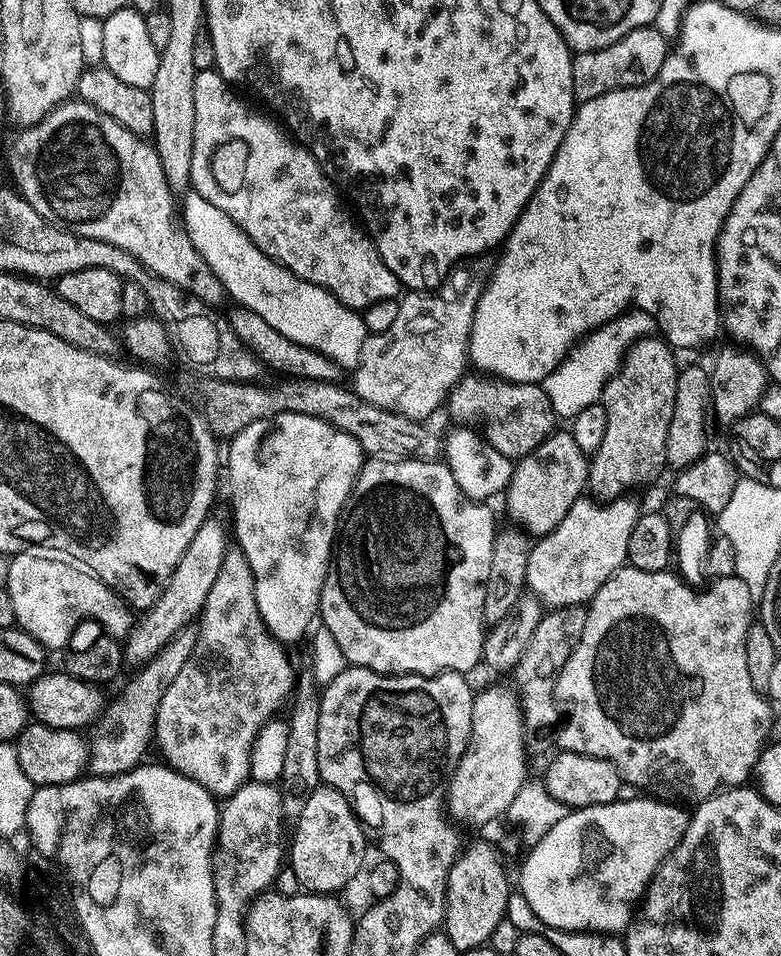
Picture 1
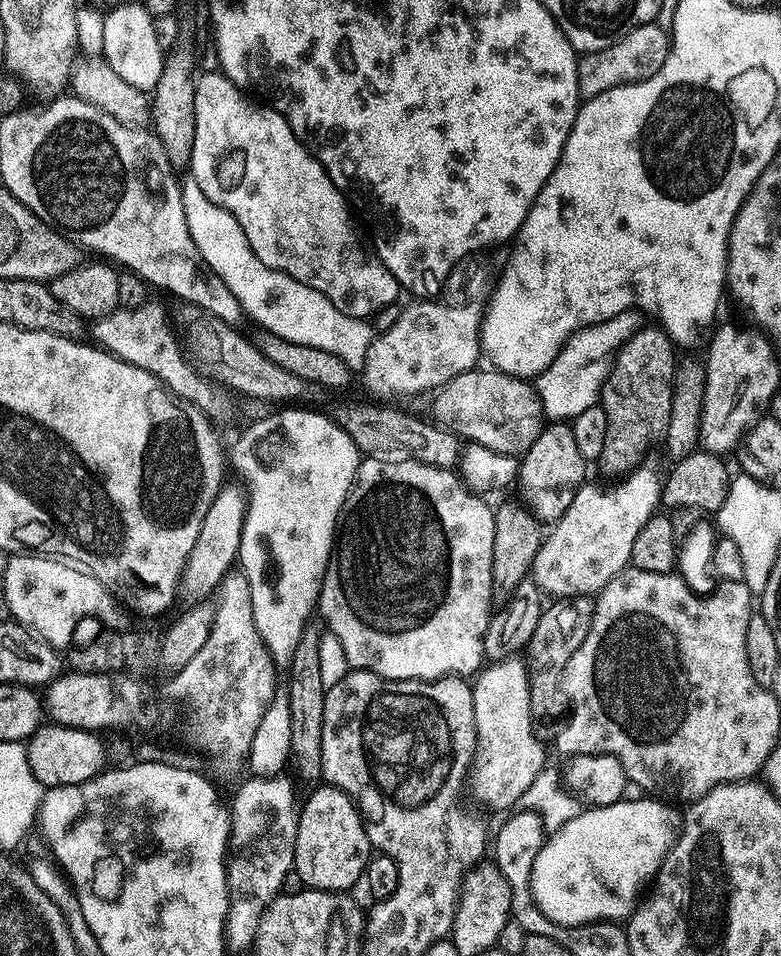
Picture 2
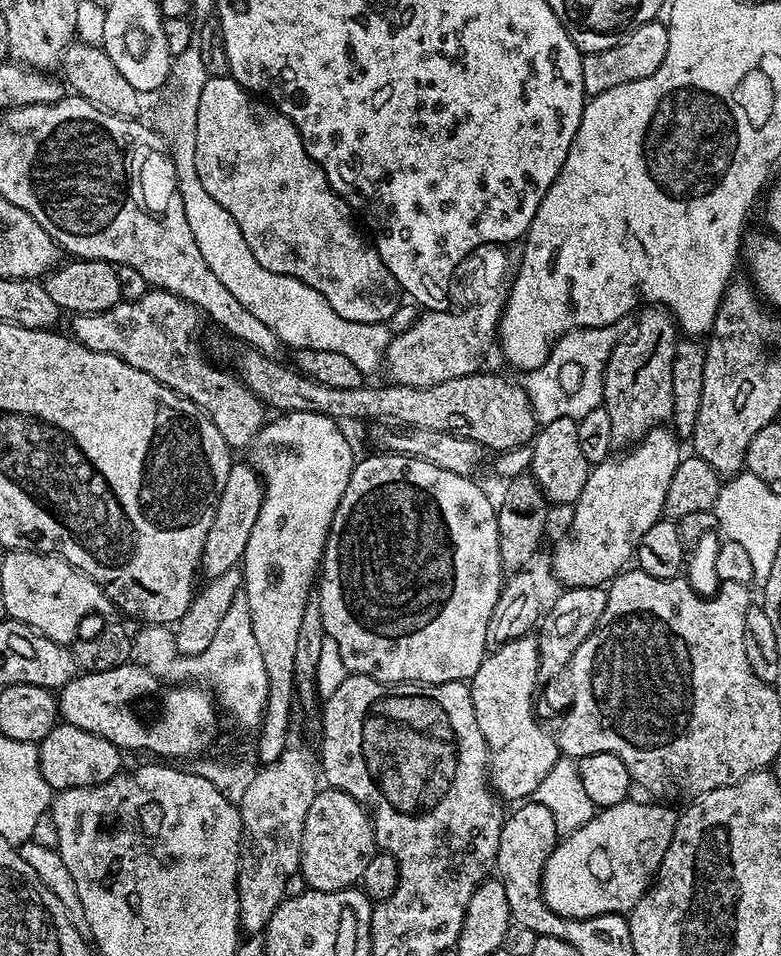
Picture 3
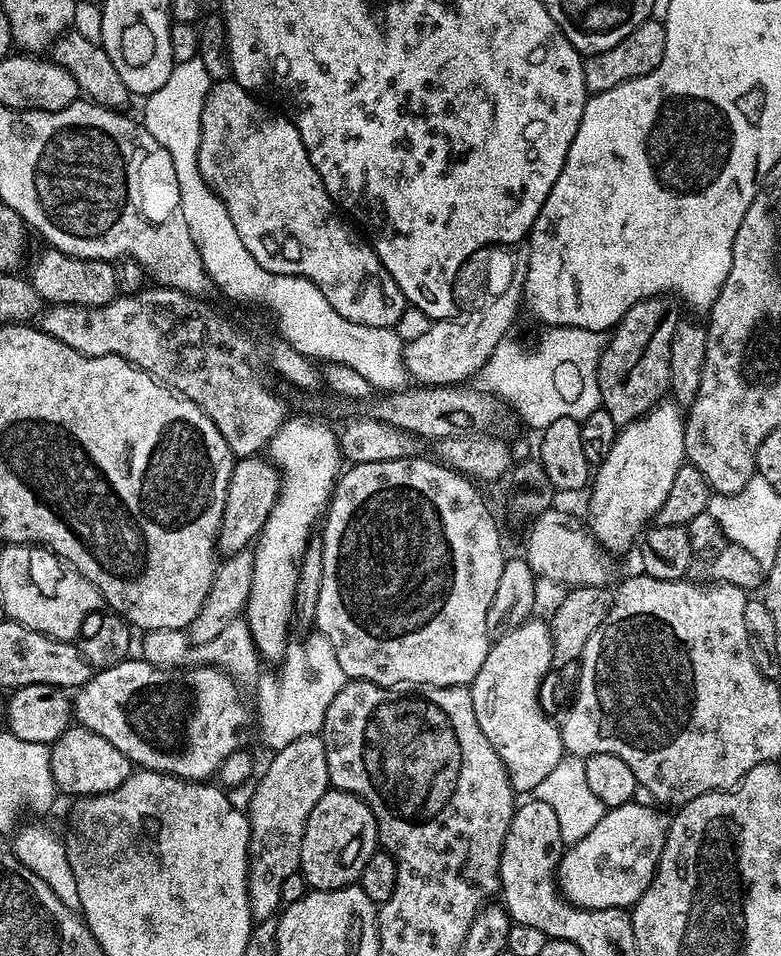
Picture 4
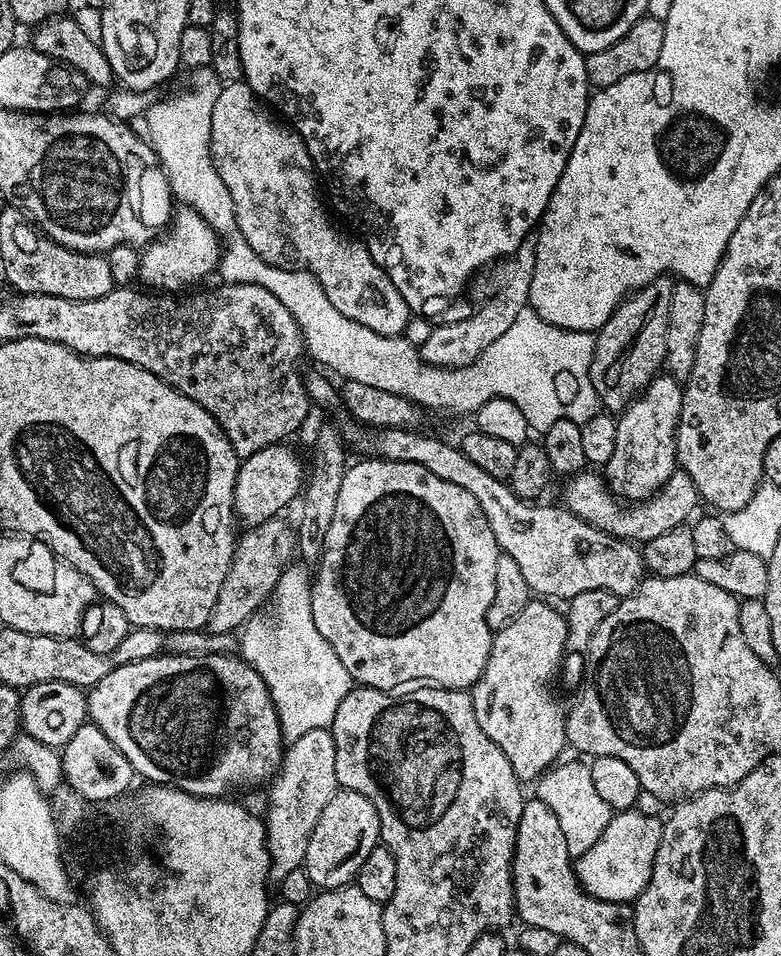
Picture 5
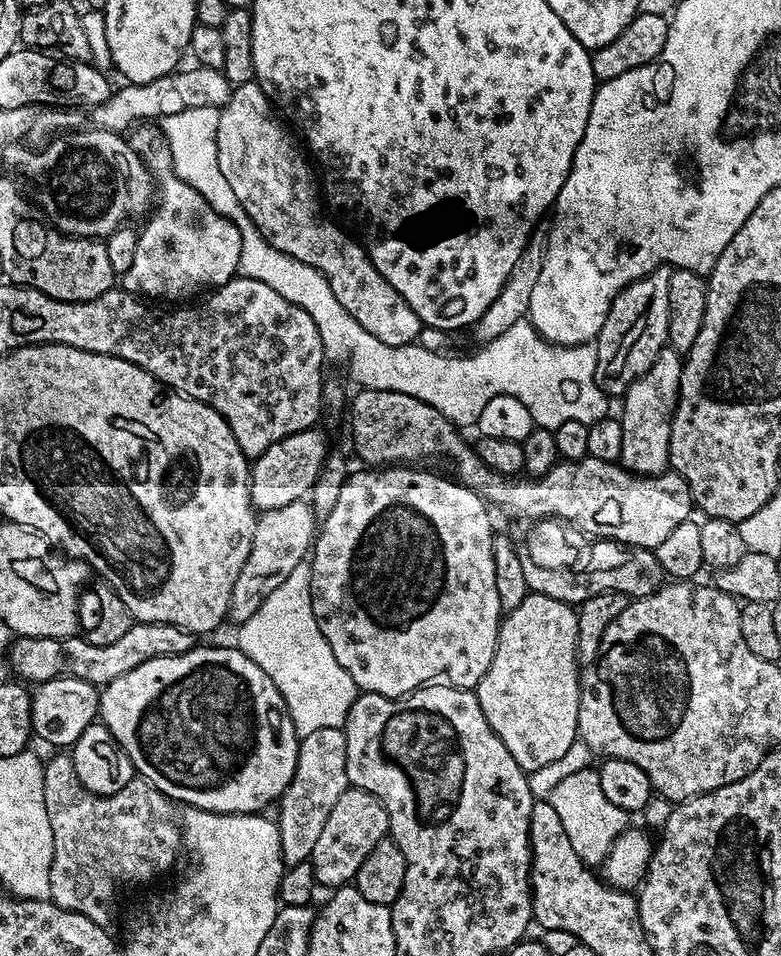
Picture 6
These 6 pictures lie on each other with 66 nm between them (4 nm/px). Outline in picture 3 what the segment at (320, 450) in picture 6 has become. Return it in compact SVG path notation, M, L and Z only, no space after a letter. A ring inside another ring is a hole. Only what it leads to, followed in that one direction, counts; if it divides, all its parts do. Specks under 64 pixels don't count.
M247 462L233 463L216 507L214 522L210 522L210 534L206 534L206 542L202 546L200 568L208 580L218 578L218 574L226 574L226 570L237 567L243 561L246 542L250 542L250 530L254 530L254 522L263 501L264 481L256 469Z

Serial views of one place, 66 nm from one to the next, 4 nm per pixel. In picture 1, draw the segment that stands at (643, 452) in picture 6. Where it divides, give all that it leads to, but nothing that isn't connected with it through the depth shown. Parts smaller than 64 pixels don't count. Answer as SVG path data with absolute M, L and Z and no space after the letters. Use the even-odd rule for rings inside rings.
M581 498L566 510L566 518L554 526L545 536L533 543L532 553L526 566L527 591L549 609L565 608L571 604L587 605L593 594L616 573L625 567L630 546L630 530L634 526L638 509L632 498L621 498L607 502L597 502L592 498Z

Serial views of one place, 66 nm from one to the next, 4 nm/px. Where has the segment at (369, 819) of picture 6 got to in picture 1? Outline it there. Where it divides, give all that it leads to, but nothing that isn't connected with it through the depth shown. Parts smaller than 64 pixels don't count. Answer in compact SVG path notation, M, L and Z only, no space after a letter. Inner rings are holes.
M320 786L314 790L310 798L307 798L301 816L294 823L294 829L296 829L296 833L292 836L290 867L294 870L294 874L298 874L298 882L305 893L336 894L339 893L339 888L346 887L359 872L361 875L366 864L366 859L364 860L366 829L360 823L355 812L352 811L349 800L338 790L327 786Z

